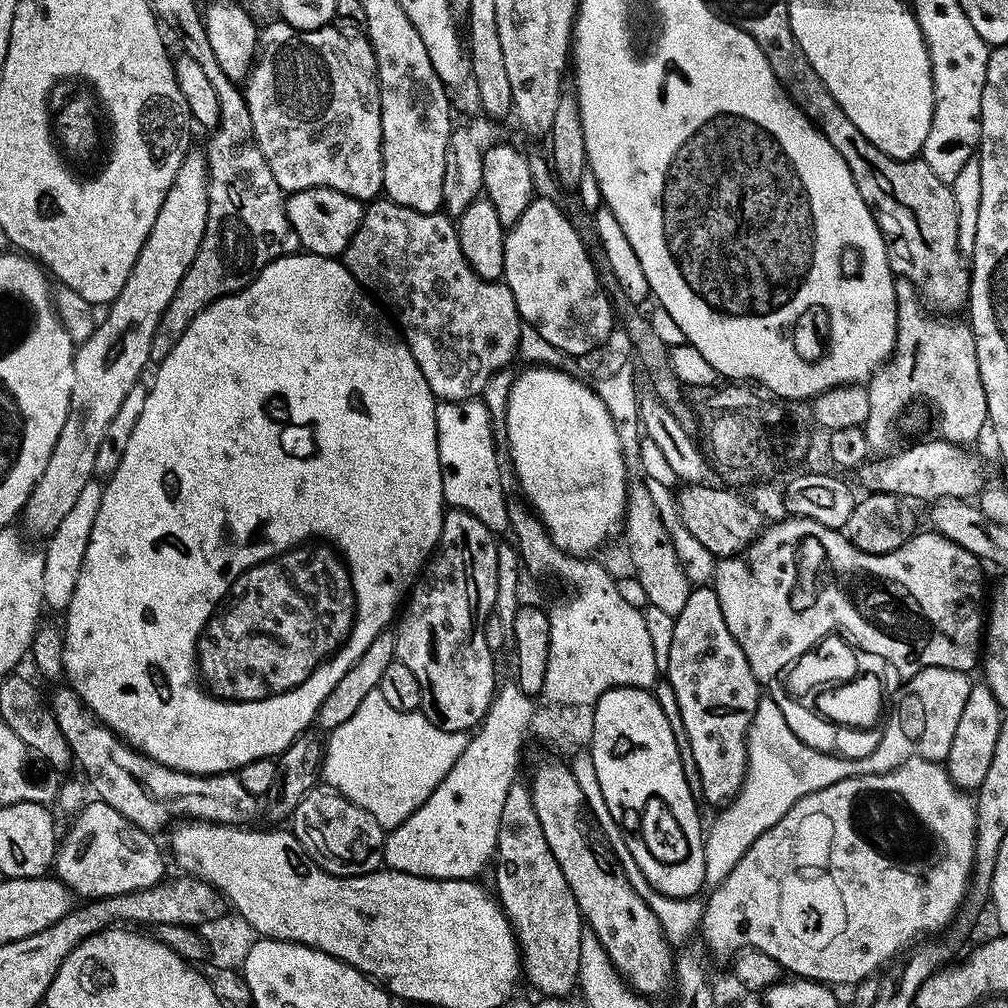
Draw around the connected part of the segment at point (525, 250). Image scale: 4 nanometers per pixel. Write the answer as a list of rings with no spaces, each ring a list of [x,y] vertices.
[[[534,198],[530,202],[530,206],[526,206],[522,218],[518,218],[518,222],[507,229],[504,237],[504,274],[502,280],[503,283],[507,284],[510,294],[514,294],[514,302],[518,306],[518,314],[521,321],[524,324],[534,326],[534,330],[538,330],[538,334],[542,334],[542,338],[546,338],[546,342],[550,342],[550,346],[558,346],[558,350],[562,350],[568,356],[583,358],[587,352],[592,352],[595,348],[600,348],[603,344],[605,346],[609,343],[609,336],[614,331],[614,324],[612,324],[612,318],[614,320],[614,305],[600,284],[596,268],[592,263],[591,257],[588,256],[587,248],[579,230],[573,226],[568,218],[568,213],[565,212],[565,209],[560,204],[558,206],[552,200]]]

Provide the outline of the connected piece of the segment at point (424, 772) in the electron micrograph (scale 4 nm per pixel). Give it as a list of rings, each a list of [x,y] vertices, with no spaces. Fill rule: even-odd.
[[[377,690],[366,694],[362,706],[342,726],[331,729],[332,736],[323,745],[322,780],[327,787],[340,792],[347,800],[354,802],[362,810],[366,810],[386,830],[398,827],[450,774],[450,766],[458,762],[462,750],[466,750],[470,736],[468,732],[451,732],[434,726],[425,718],[423,711],[403,712],[394,710],[386,698]]]

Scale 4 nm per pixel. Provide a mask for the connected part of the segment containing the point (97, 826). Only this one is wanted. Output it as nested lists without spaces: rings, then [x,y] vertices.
[[[93,799],[82,806],[77,813],[74,824],[71,826],[65,840],[59,841],[56,849],[56,863],[54,876],[64,883],[77,897],[99,898],[101,896],[117,896],[134,890],[142,890],[160,883],[165,879],[164,856],[156,845],[157,840],[151,833],[134,826],[124,818],[118,810],[114,810],[108,803]]]

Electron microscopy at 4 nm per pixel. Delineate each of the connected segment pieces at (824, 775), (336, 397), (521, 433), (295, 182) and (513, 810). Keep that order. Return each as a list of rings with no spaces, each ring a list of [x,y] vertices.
[[[923,668],[915,672],[897,695],[900,697],[892,713],[887,713],[888,725],[882,737],[884,744],[880,744],[874,754],[869,754],[868,760],[857,760],[855,763],[847,763],[845,756],[834,756],[831,752],[815,752],[803,744],[794,730],[786,726],[786,718],[782,718],[778,702],[774,702],[771,695],[761,695],[748,731],[748,769],[740,792],[731,804],[717,811],[720,813],[716,821],[706,828],[705,885],[715,886],[724,881],[755,840],[770,830],[770,826],[774,826],[774,822],[778,822],[778,818],[782,818],[794,802],[806,798],[806,794],[814,794],[814,790],[834,786],[834,782],[842,782],[846,778],[889,772],[914,758],[947,761],[950,742],[954,742],[954,730],[958,726],[958,718],[962,718],[962,706],[966,706],[972,685],[967,672],[945,668]]]
[[[280,254],[269,259],[264,267],[245,283],[244,289],[240,292],[223,296],[221,300],[207,304],[196,315],[194,322],[186,326],[186,334],[178,338],[170,354],[166,354],[166,358],[159,361],[157,368],[160,369],[152,380],[152,388],[150,384],[147,389],[148,397],[142,406],[142,414],[138,414],[138,422],[134,422],[134,434],[130,434],[126,442],[126,454],[122,454],[118,470],[114,470],[114,474],[107,477],[103,485],[102,502],[98,506],[98,518],[94,518],[94,530],[90,530],[86,558],[82,558],[78,586],[74,586],[74,598],[70,598],[63,613],[63,616],[65,615],[64,624],[62,623],[63,675],[66,677],[67,687],[79,696],[81,704],[85,704],[107,728],[117,732],[130,747],[138,749],[143,756],[148,756],[167,768],[179,772],[193,772],[199,776],[213,776],[219,772],[235,773],[242,766],[246,766],[246,762],[254,762],[258,758],[279,757],[281,752],[285,752],[295,742],[297,736],[309,731],[310,725],[315,721],[318,706],[322,706],[326,694],[330,694],[330,690],[338,686],[338,678],[342,678],[346,670],[350,670],[350,666],[354,666],[354,662],[362,658],[362,650],[366,650],[366,646],[370,646],[370,642],[374,642],[374,638],[378,638],[378,634],[393,623],[412,585],[416,583],[432,553],[436,551],[446,511],[436,437],[438,401],[430,390],[426,378],[422,378],[422,370],[418,370],[418,362],[414,362],[414,354],[410,354],[408,343],[398,331],[397,325],[387,315],[384,317],[380,313],[381,305],[361,288],[359,282],[348,272],[348,267],[339,259],[311,254],[288,255]]]
[[[528,366],[523,370],[525,372],[521,376],[517,375],[512,381],[512,388],[508,391],[508,404],[504,407],[502,421],[504,432],[508,435],[508,452],[512,455],[512,468],[516,471],[516,480],[520,483],[521,490],[524,491],[522,493],[523,499],[527,501],[539,520],[544,523],[552,541],[570,556],[591,557],[615,532],[617,535],[621,531],[628,510],[628,489],[630,487],[628,475],[630,475],[630,469],[624,462],[618,430],[614,426],[614,418],[610,418],[610,410],[606,410],[602,398],[598,398],[598,394],[592,389],[591,383],[584,381],[583,384],[578,378],[579,375],[547,366]]]
[[[279,18],[273,19],[273,24],[268,24],[259,29],[258,32],[258,51],[254,57],[251,72],[248,73],[248,79],[243,85],[244,101],[250,110],[250,122],[252,123],[252,133],[256,139],[256,145],[262,150],[266,158],[266,166],[270,166],[270,174],[274,174],[274,182],[278,182],[281,193],[291,194],[301,192],[307,188],[333,188],[342,194],[350,194],[356,200],[361,202],[371,202],[381,195],[384,187],[384,163],[382,162],[382,147],[379,143],[373,144],[348,144],[348,136],[356,136],[363,126],[364,120],[372,126],[379,125],[379,111],[372,110],[364,116],[364,84],[373,83],[374,76],[371,71],[364,72],[364,60],[371,61],[373,54],[367,39],[356,37],[347,37],[333,26],[319,28],[303,32],[294,26],[290,26],[286,21]]]
[[[527,783],[512,784],[510,794],[506,794],[506,803],[502,805],[502,822],[498,826],[494,866],[495,864],[494,895],[508,915],[512,931],[516,934],[516,942],[520,946],[522,957],[523,975],[540,991],[540,994],[567,997],[571,993],[568,991],[571,988],[573,991],[577,987],[580,978],[582,930],[586,925],[584,917],[578,910],[578,902],[574,902],[574,890],[570,890],[570,885],[566,883],[566,878],[562,874],[562,866],[558,866],[558,861],[554,859],[550,842],[546,842],[546,834],[542,834],[542,822],[538,822],[532,790]]]

